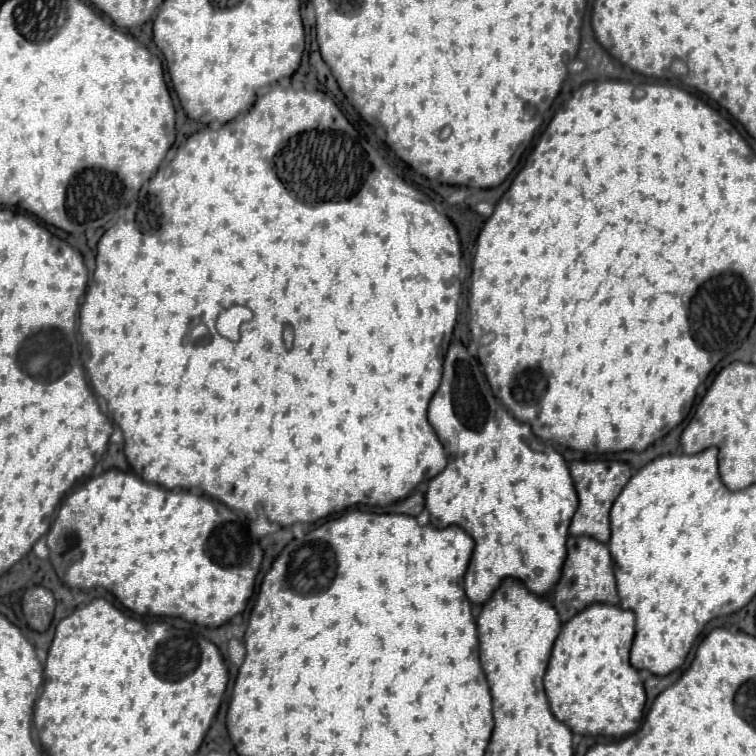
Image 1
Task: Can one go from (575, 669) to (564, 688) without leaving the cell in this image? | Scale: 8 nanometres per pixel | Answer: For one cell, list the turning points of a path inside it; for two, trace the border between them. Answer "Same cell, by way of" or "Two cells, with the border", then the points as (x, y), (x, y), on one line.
Same cell, by way of (570, 676)

